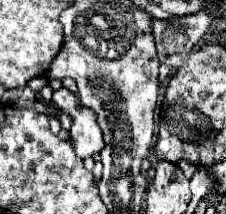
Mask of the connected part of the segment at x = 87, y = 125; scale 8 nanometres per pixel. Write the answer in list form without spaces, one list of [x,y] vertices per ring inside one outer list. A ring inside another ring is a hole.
[[[59,88],[53,92],[53,102],[73,118],[73,126],[69,130],[71,144],[79,158],[87,158],[97,154],[103,148],[103,132],[95,120],[95,114],[89,112],[67,88]]]

